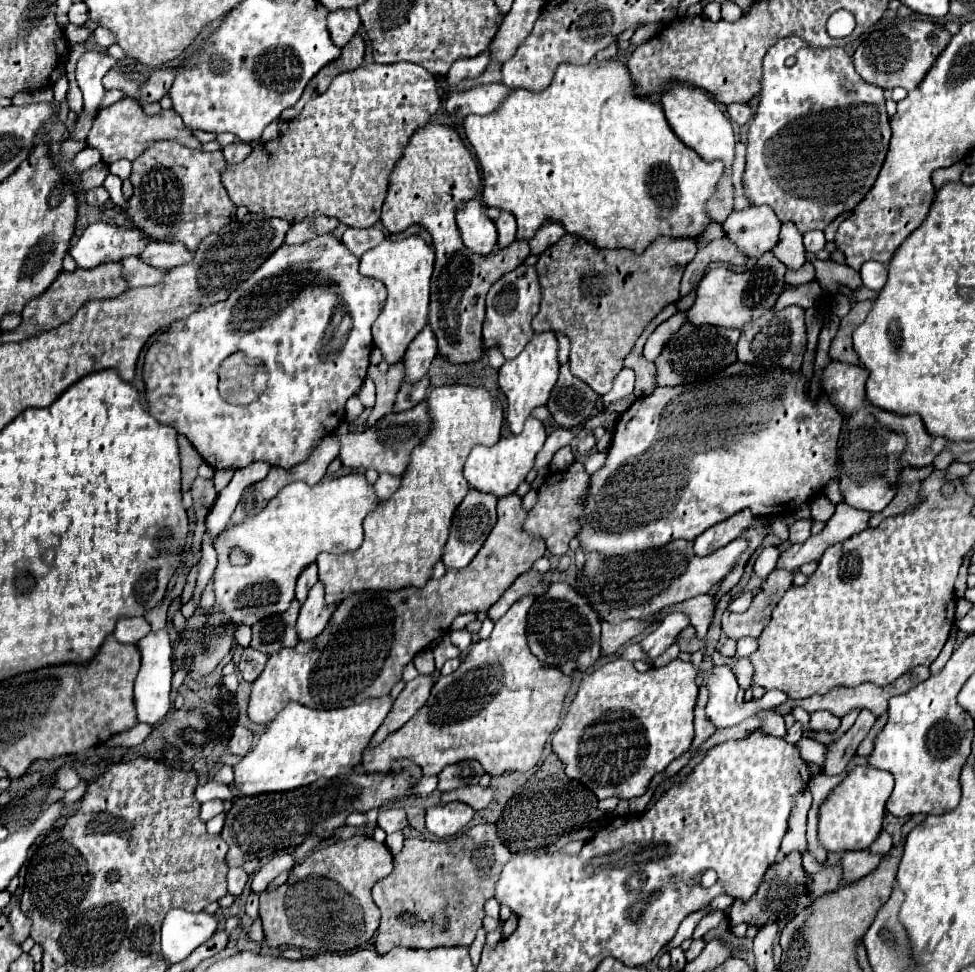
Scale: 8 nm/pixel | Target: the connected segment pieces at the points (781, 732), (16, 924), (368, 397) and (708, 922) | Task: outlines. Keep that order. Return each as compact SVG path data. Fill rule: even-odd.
M761 709L757 712L762 717L762 725L760 729L770 733L770 735L776 735L776 737L784 737L786 735L786 725L784 718L777 713L767 712L765 709Z
M14 907L8 919L10 919L10 925L12 925L12 935L10 935L12 941L22 943L30 933L30 925L32 925L30 919L20 911L20 907Z
M364 379L362 387L358 389L358 395L360 395L360 401L364 408L373 407L376 401L376 389L374 383L370 379Z
M716 911L716 913L706 915L706 917L696 925L692 939L700 939L704 933L708 933L708 931L710 931L710 929L714 929L714 927L718 927L722 919L724 919L724 913L722 913L722 911Z

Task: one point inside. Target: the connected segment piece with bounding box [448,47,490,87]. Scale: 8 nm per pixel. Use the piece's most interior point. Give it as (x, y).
(473, 67)

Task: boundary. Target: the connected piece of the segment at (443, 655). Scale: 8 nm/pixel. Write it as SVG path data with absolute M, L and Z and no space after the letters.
M444 635L444 637L442 637L436 645L432 645L430 649L432 649L432 653L434 653L436 669L438 669L438 671L442 669L442 665L444 665L444 661L446 661L446 659L460 657L460 651L450 643L450 637L448 637L448 635Z

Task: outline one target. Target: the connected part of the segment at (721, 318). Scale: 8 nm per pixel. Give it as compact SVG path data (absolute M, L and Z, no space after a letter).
M772 251L760 255L760 259L756 259L756 265L742 273L732 271L722 265L712 267L698 285L696 301L688 311L688 321L692 321L694 325L708 323L708 325L718 325L718 327L742 329L744 323L758 319L762 313L774 307L776 299L786 287L786 281L784 281L786 271L788 269L784 267L784 263L780 263L780 259L776 259Z

